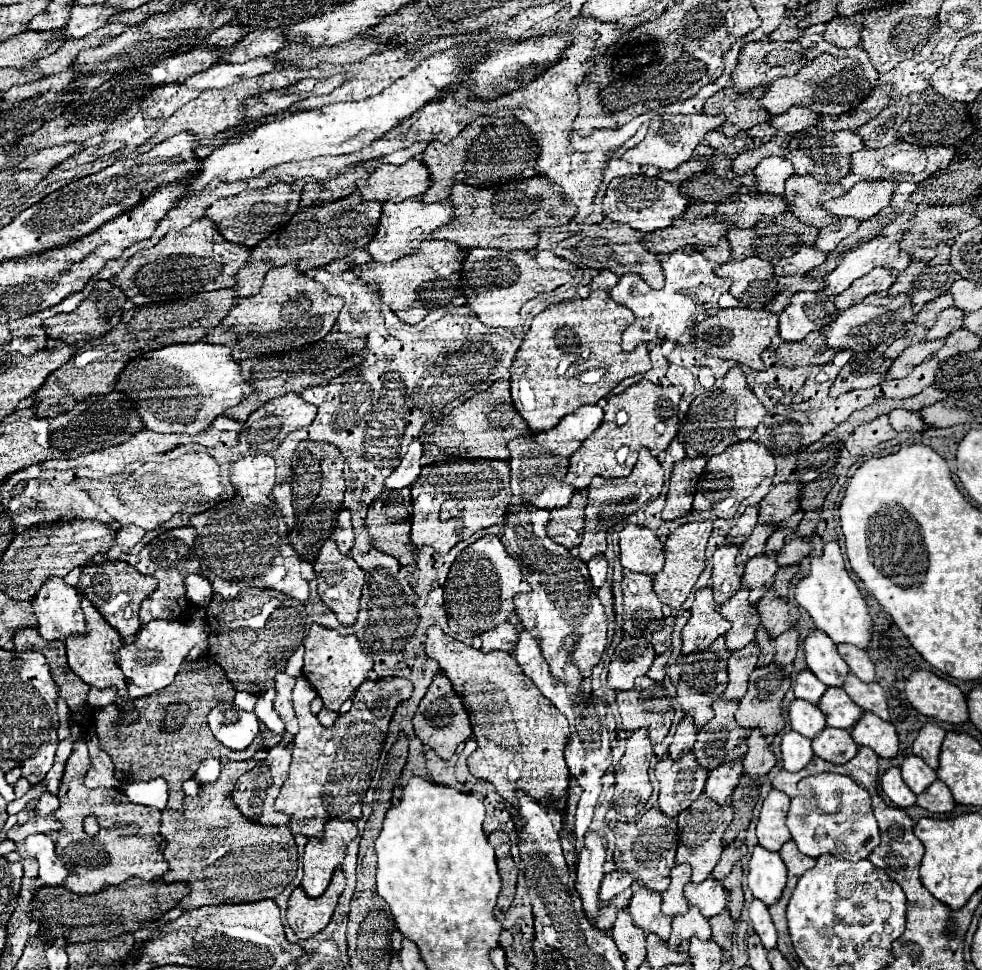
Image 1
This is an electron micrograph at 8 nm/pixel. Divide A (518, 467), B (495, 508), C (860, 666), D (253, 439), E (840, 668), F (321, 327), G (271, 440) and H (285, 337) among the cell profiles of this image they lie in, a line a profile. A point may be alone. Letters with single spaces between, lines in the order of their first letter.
A
B
C
D G
E
F H

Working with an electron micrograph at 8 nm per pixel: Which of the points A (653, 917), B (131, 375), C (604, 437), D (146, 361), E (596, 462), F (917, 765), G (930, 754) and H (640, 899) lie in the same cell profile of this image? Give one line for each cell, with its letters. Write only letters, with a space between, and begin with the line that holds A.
A H
B D
C E
F
G

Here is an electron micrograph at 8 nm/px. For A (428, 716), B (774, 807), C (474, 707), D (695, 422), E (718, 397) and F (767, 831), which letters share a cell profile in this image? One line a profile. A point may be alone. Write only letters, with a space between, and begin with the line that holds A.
A
B F
C
D E

